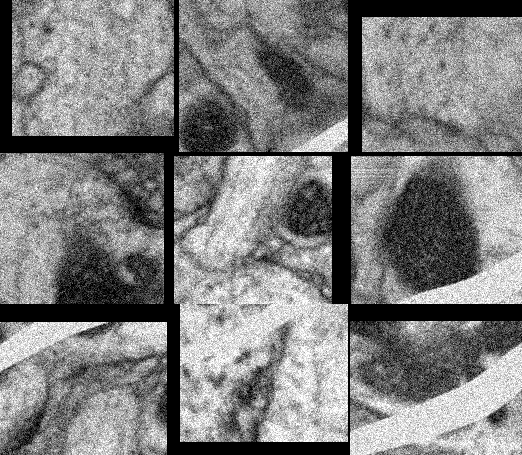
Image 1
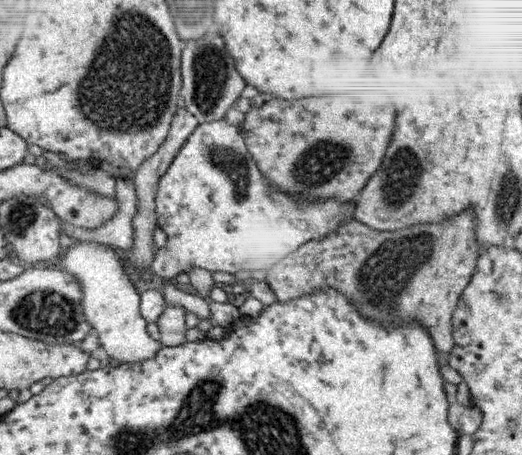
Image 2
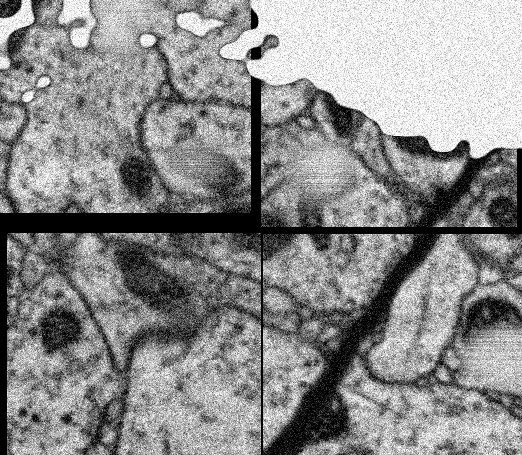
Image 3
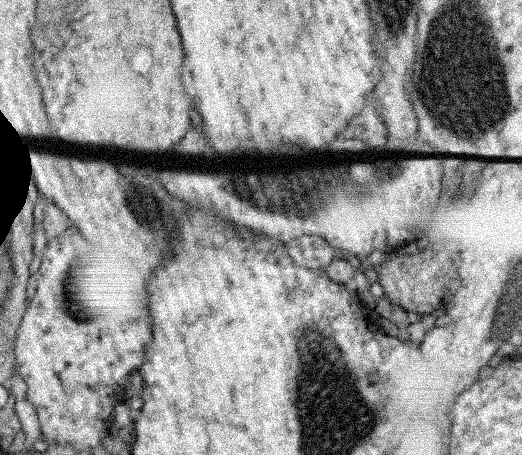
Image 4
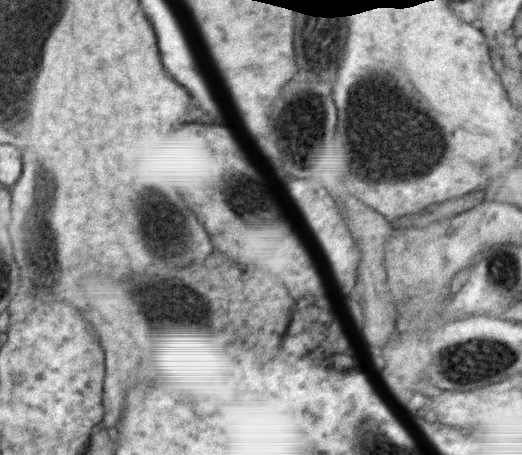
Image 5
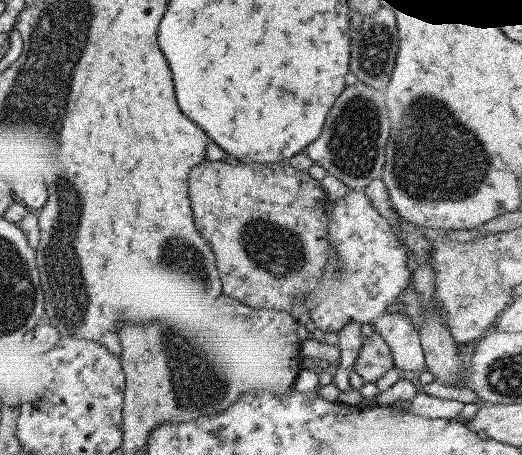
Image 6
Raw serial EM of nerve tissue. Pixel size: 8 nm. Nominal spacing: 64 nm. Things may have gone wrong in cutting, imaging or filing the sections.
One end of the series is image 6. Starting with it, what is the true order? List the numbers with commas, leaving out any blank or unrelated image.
6, 5, 2, 3, 1, 4

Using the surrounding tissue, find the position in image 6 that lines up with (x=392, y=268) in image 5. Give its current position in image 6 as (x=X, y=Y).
(x=447, y=279)

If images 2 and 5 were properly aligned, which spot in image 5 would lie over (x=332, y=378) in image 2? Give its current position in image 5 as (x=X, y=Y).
(x=223, y=420)

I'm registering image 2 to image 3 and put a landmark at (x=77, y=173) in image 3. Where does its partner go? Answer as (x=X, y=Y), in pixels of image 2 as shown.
(x=467, y=160)

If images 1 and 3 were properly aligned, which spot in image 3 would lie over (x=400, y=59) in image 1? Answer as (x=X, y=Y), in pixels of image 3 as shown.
(x=203, y=46)

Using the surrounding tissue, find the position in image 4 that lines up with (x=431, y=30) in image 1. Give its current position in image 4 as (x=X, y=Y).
(x=269, y=40)

